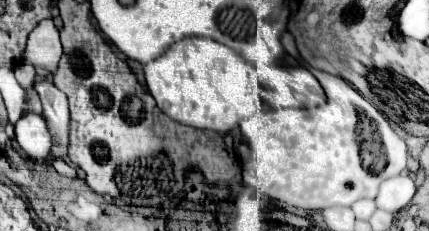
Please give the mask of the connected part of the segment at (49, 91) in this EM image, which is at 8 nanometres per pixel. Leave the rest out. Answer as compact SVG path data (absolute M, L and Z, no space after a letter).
M40 80L34 83L34 90L40 96L42 108L44 108L44 120L48 126L48 132L52 134L52 158L54 160L66 160L68 158L68 146L70 146L70 136L68 136L68 100L66 94L56 90L52 82Z

